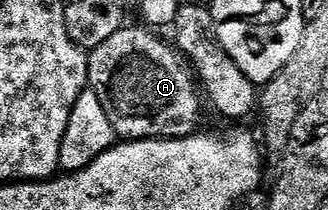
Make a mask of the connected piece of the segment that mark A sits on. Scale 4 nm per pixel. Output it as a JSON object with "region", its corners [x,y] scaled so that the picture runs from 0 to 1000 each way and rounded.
{"region":[[[387,114],[332,190],[317,190],[317,210],[271,243],[271,424],[296,429],[317,452],[317,481],[341,529],[351,624],[363,643],[384,638],[372,648],[396,667],[567,657],[607,614],[604,557],[616,543],[619,471],[610,462],[610,410],[598,386],[595,338],[579,295],[521,205],[518,224],[500,186],[470,167],[479,157],[466,138],[442,138],[430,143],[421,124]]]}

